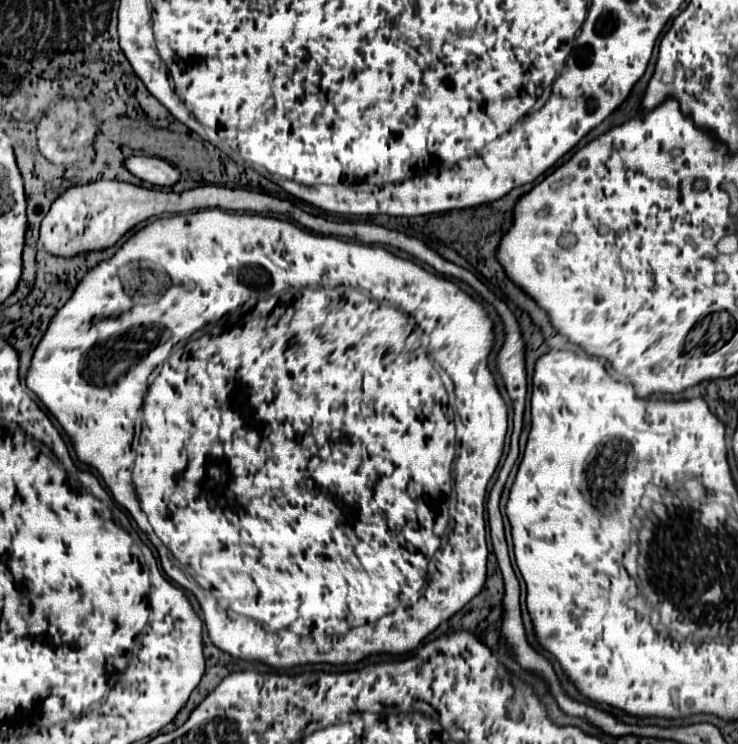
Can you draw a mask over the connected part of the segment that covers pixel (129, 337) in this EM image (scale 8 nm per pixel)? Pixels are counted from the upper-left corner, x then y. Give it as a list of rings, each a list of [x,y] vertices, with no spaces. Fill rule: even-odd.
[[[203,209],[203,211],[197,211],[197,213],[187,213],[187,215],[173,215],[173,217],[163,217],[163,219],[157,219],[157,221],[153,221],[153,223],[149,223],[149,225],[145,225],[145,227],[141,227],[141,229],[139,229],[139,231],[137,231],[137,233],[133,233],[133,235],[131,235],[131,237],[129,237],[129,239],[127,239],[127,241],[125,241],[125,243],[123,243],[123,245],[121,245],[121,247],[119,247],[119,249],[117,249],[117,253],[115,253],[115,255],[113,255],[113,257],[111,257],[111,259],[105,259],[105,261],[101,261],[101,265],[97,265],[97,269],[89,269],[89,275],[85,275],[85,277],[83,277],[83,279],[81,279],[81,285],[77,285],[77,289],[75,289],[75,293],[73,293],[73,297],[71,297],[71,299],[69,299],[69,301],[67,301],[67,303],[65,303],[65,305],[63,305],[63,307],[61,307],[61,309],[59,309],[59,311],[57,311],[57,313],[55,313],[55,317],[53,317],[53,321],[51,321],[51,323],[49,323],[49,329],[47,329],[47,333],[45,333],[45,337],[43,337],[43,339],[41,339],[41,341],[39,341],[39,345],[37,345],[37,349],[35,349],[35,353],[33,353],[33,359],[31,359],[31,365],[29,365],[29,371],[27,371],[27,377],[25,377],[25,383],[27,383],[27,387],[29,387],[29,389],[31,389],[31,391],[33,391],[33,393],[35,393],[35,395],[37,395],[37,397],[39,397],[39,399],[41,399],[41,401],[43,401],[43,405],[45,405],[45,407],[47,407],[47,409],[49,409],[49,411],[51,411],[51,415],[53,415],[53,417],[55,417],[55,419],[57,419],[57,421],[59,421],[59,423],[61,423],[61,427],[63,427],[63,429],[65,429],[65,433],[67,433],[67,435],[69,435],[69,439],[71,439],[71,443],[73,443],[73,449],[75,449],[75,453],[77,453],[77,457],[79,457],[79,461],[81,461],[81,463],[85,463],[85,465],[89,465],[89,467],[95,467],[95,469],[97,469],[97,471],[99,471],[99,475],[101,475],[101,477],[103,477],[103,481],[105,481],[105,485],[107,485],[107,487],[109,487],[109,489],[111,489],[111,493],[113,493],[113,497],[115,497],[115,501],[117,501],[117,503],[119,503],[119,505],[123,505],[123,507],[125,507],[125,509],[127,509],[127,511],[129,511],[129,513],[131,513],[131,515],[133,515],[133,519],[135,519],[135,523],[137,523],[137,525],[139,525],[139,529],[141,529],[141,531],[143,531],[143,533],[145,533],[145,535],[147,535],[147,537],[149,537],[149,541],[151,541],[151,543],[153,543],[153,545],[155,545],[155,549],[157,549],[157,551],[159,551],[159,545],[161,545],[161,543],[159,543],[159,539],[161,539],[161,541],[163,541],[163,543],[165,543],[165,545],[167,545],[167,547],[169,547],[169,549],[171,549],[171,551],[173,551],[173,553],[177,553],[177,555],[179,555],[179,557],[181,557],[181,559],[179,559],[179,557],[177,557],[177,561],[179,561],[179,563],[181,563],[181,565],[183,565],[183,567],[185,567],[185,569],[187,569],[187,573],[189,573],[189,577],[177,577],[177,581],[181,581],[181,585],[185,585],[185,589],[187,589],[187,591],[191,591],[191,593],[193,593],[193,595],[195,595],[195,597],[197,597],[197,601],[199,601],[199,605],[201,605],[201,611],[203,611],[203,621],[205,621],[205,627],[207,627],[207,633],[209,633],[209,641],[211,641],[211,643],[213,643],[213,645],[215,645],[215,647],[217,647],[217,649],[221,649],[221,651],[223,651],[223,653],[229,653],[229,655],[231,655],[231,657],[235,657],[235,659],[245,659],[245,661],[259,661],[259,663],[265,663],[265,665],[269,665],[269,667],[273,667],[273,669],[293,669],[293,667],[301,667],[301,665],[315,665],[315,663],[329,663],[329,665],[345,665],[345,663],[359,663],[359,661],[363,661],[363,659],[367,659],[367,657],[369,657],[369,655],[383,655],[383,653],[385,653],[385,655],[403,655],[403,653],[409,653],[409,651],[413,651],[413,649],[417,649],[417,647],[419,647],[419,643],[421,643],[421,641],[423,641],[423,639],[425,639],[425,637],[427,637],[427,635],[429,635],[429,633],[433,633],[433,631],[435,631],[435,629],[437,629],[437,627],[439,627],[439,625],[441,625],[441,623],[443,623],[443,621],[447,621],[447,619],[451,619],[451,617],[453,617],[453,615],[455,615],[455,613],[457,613],[457,611],[461,611],[461,609],[463,609],[463,607],[465,607],[465,605],[467,605],[467,603],[469,603],[469,601],[471,601],[471,599],[473,599],[473,597],[475,597],[475,595],[479,595],[479,593],[481,593],[481,589],[483,589],[483,585],[485,585],[485,579],[487,579],[487,555],[489,555],[489,549],[487,549],[487,541],[485,541],[485,527],[487,527],[487,523],[485,523],[485,499],[487,499],[487,485],[489,485],[489,481],[491,481],[491,477],[493,477],[493,473],[495,473],[495,469],[497,469],[497,465],[499,465],[499,461],[501,461],[501,455],[503,455],[503,445],[505,445],[505,435],[507,435],[507,403],[505,403],[505,401],[503,401],[503,397],[501,397],[501,393],[499,393],[499,387],[497,387],[497,381],[495,381],[495,375],[493,375],[493,371],[491,371],[491,369],[489,369],[489,355],[491,355],[491,351],[493,351],[493,343],[495,343],[495,333],[493,333],[493,327],[495,327],[495,323],[493,323],[493,319],[491,319],[491,317],[489,317],[489,315],[487,315],[487,311],[485,311],[485,307],[483,307],[483,305],[481,305],[481,303],[479,303],[479,301],[477,301],[477,299],[473,299],[473,297],[471,297],[471,295],[469,295],[469,293],[465,293],[465,291],[463,291],[463,289],[461,289],[461,287],[459,287],[459,285],[455,285],[455,283],[453,283],[453,281],[449,281],[449,279],[445,279],[445,277],[441,277],[441,275],[435,275],[435,273],[431,273],[431,271],[427,271],[427,269],[425,269],[425,267],[421,267],[421,265],[417,265],[417,263],[415,263],[415,261],[411,261],[411,259],[405,259],[405,257],[397,257],[397,255],[393,255],[393,253],[391,253],[391,251],[387,251],[387,249],[383,249],[383,247],[371,247],[371,245],[359,245],[359,243],[355,243],[355,241],[343,241],[343,239],[337,239],[337,237],[327,237],[327,235],[317,235],[317,233],[313,233],[313,231],[307,231],[307,229],[303,229],[303,227],[299,227],[299,225],[295,225],[295,223],[291,223],[291,221],[287,221],[287,219],[277,219],[277,217],[263,217],[263,215],[253,215],[253,213],[225,213],[225,211],[223,211],[223,209]],[[147,293],[163,293],[163,295],[161,295],[161,297],[159,297],[159,299],[157,299],[157,301],[153,301],[153,303],[147,303]],[[413,329],[419,329],[419,331],[421,331],[421,333],[419,333],[419,335],[423,335],[423,337],[417,337],[417,335],[415,335],[415,333],[413,333]],[[433,361],[437,361],[437,363],[439,363],[439,365],[441,365],[441,367],[443,367],[443,369],[445,369],[445,371],[447,371],[447,373],[449,373],[449,377],[451,377],[451,381],[453,381],[453,385],[455,385],[455,401],[453,401],[453,405],[451,405],[451,401],[449,401],[449,395],[447,395],[447,389],[445,389],[445,385],[443,385],[443,381],[441,381],[441,377],[439,377],[439,373],[437,373],[437,369],[435,369],[435,363],[433,363]],[[141,405],[145,405],[145,423],[143,423],[143,425],[141,425],[141,439],[139,439],[139,443],[137,443],[137,449],[135,449],[135,451],[137,451],[137,461],[135,461],[135,451],[133,451],[133,449],[131,449],[131,441],[133,441],[133,433],[135,433],[135,423],[137,423],[137,421],[141,421]],[[453,479],[455,479],[455,495],[457,495],[457,503],[455,503],[455,513],[453,513],[453,515],[451,515],[451,513],[449,513],[449,507],[447,507],[447,503],[449,503],[449,501],[447,501],[447,499],[449,499],[449,495],[451,495],[451,491],[453,491]]]

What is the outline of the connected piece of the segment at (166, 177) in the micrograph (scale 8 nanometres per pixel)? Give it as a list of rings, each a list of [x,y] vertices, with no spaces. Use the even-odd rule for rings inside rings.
[[[131,157],[125,161],[125,165],[135,177],[153,185],[171,187],[181,179],[181,173],[173,165],[157,157]]]

